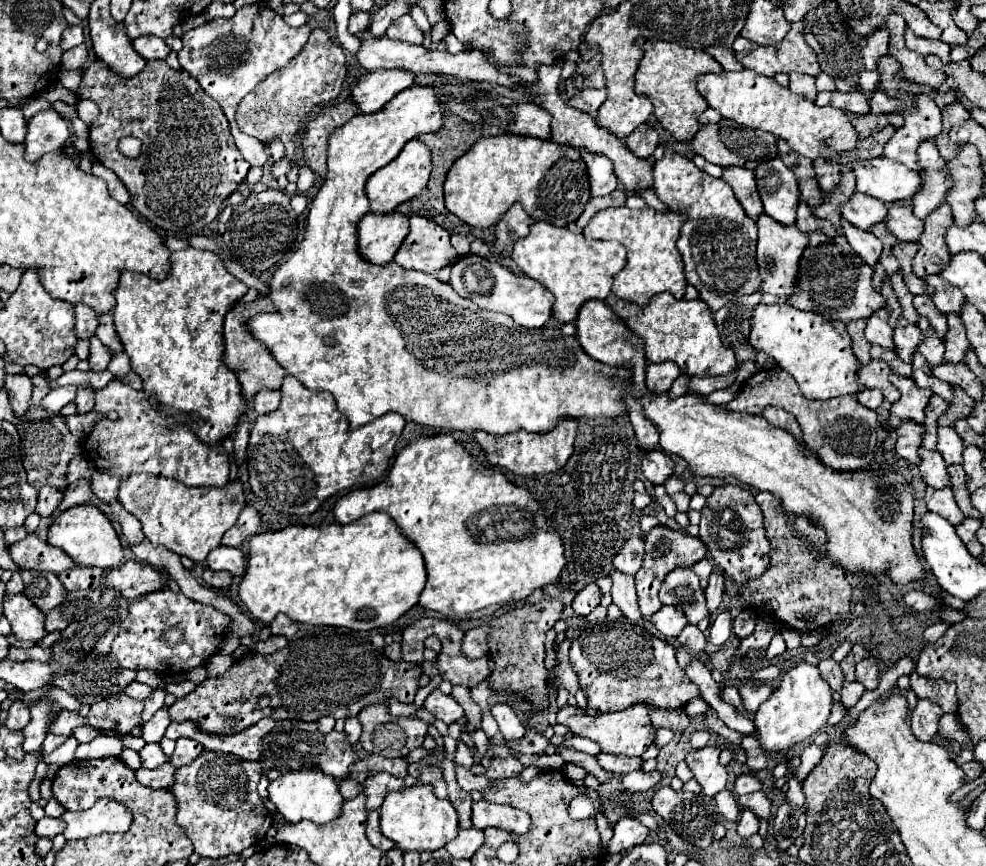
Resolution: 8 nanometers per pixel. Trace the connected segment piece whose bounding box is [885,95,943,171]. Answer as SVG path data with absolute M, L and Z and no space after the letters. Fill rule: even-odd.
M913 97L913 109L903 113L905 125L897 129L893 139L885 145L885 157L907 165L913 171L921 171L917 163L917 147L923 141L935 139L941 129L941 109L931 97Z

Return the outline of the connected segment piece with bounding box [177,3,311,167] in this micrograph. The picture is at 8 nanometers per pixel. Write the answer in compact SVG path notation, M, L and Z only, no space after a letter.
M255 3L245 5L231 19L213 19L197 29L183 33L181 37L183 49L177 53L181 67L203 87L207 95L211 95L221 105L225 117L229 119L231 135L235 139L237 149L253 167L265 165L269 153L259 139L239 131L235 123L237 105L249 91L255 89L257 83L261 83L275 69L287 65L295 55L299 55L299 51L309 39L309 33L309 25L293 29L265 3Z

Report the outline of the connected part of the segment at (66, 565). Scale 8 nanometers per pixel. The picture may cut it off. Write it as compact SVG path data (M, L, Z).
M29 535L23 541L11 545L9 553L21 569L39 569L39 571L51 571L57 575L77 567L77 563L71 561L67 553L49 545L47 541L41 541L37 535Z

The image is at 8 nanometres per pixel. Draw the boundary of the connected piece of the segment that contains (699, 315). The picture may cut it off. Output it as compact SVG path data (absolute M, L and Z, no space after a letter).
M613 293L605 299L605 303L627 323L627 327L639 335L645 341L645 355L647 361L651 363L663 363L663 361L673 361L681 367L683 373L695 375L695 377L711 377L711 375L729 375L735 369L735 353L731 349L725 349L721 339L719 339L719 331L715 327L713 321L713 313L711 309L707 309L707 303L703 299L695 299L695 301L685 301L685 299L675 299L669 293L661 293L655 295L651 299L649 305L635 305L635 303L627 303L619 297L615 297Z

